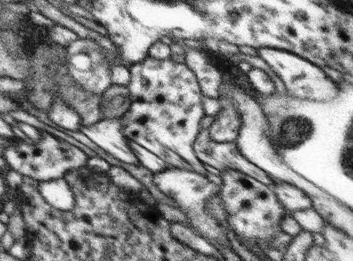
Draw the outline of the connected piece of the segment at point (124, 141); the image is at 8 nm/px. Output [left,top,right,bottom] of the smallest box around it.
[80,116,139,165]

